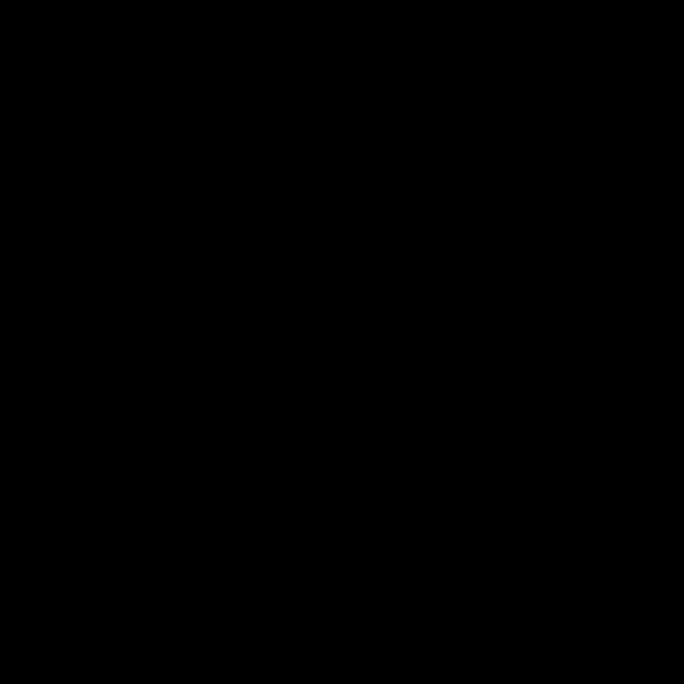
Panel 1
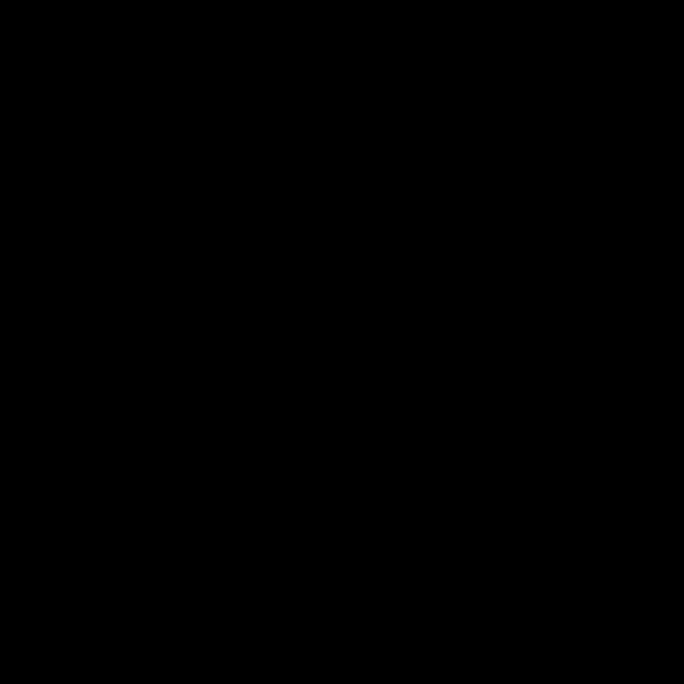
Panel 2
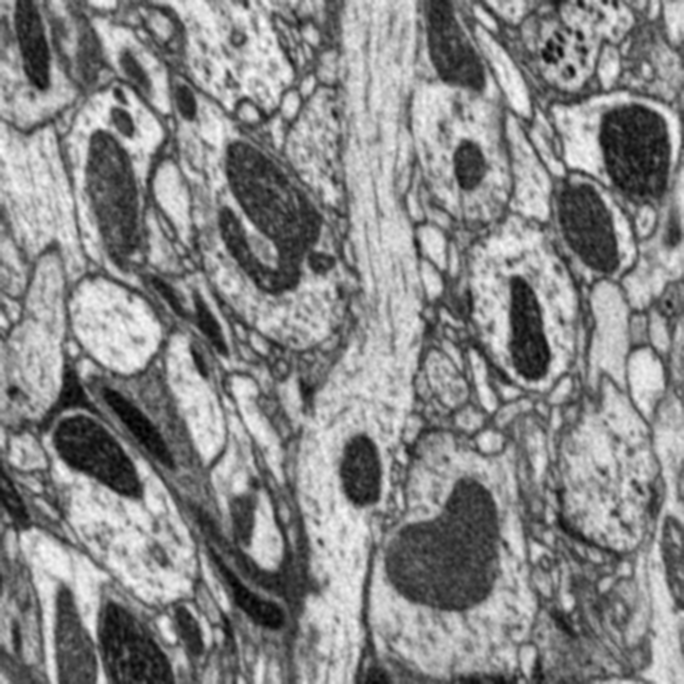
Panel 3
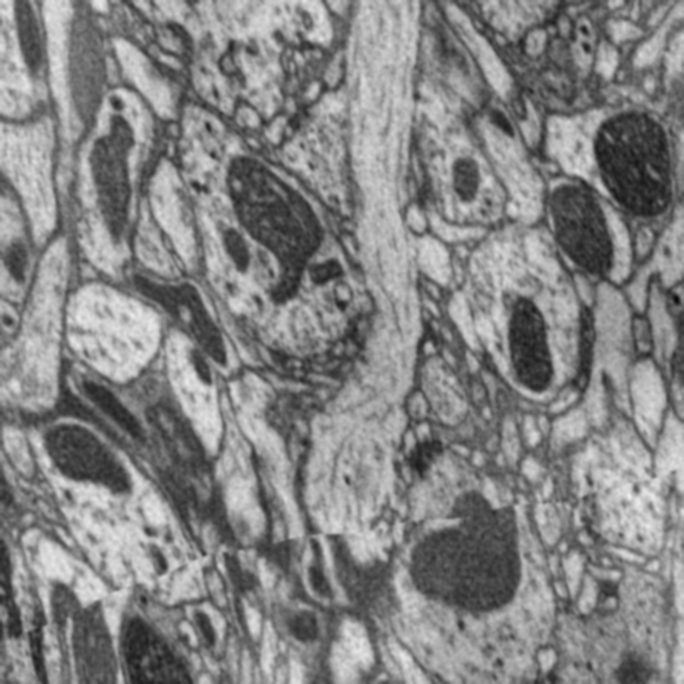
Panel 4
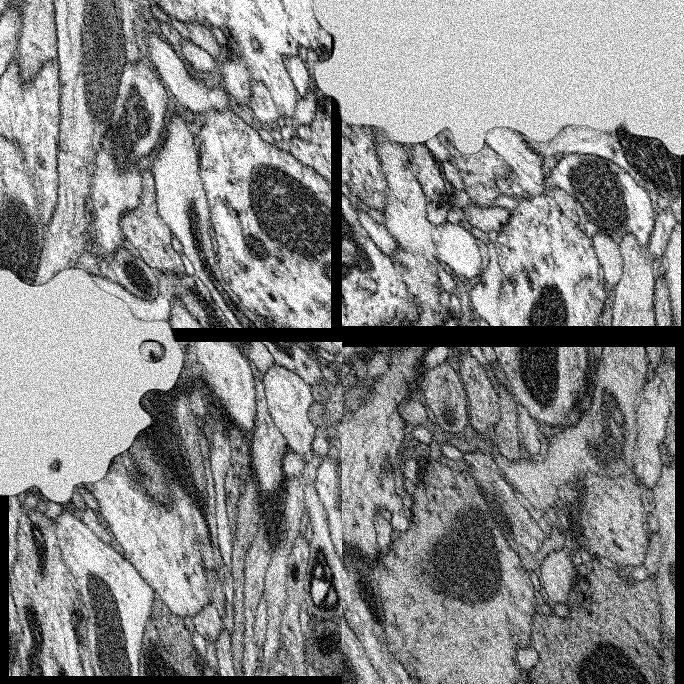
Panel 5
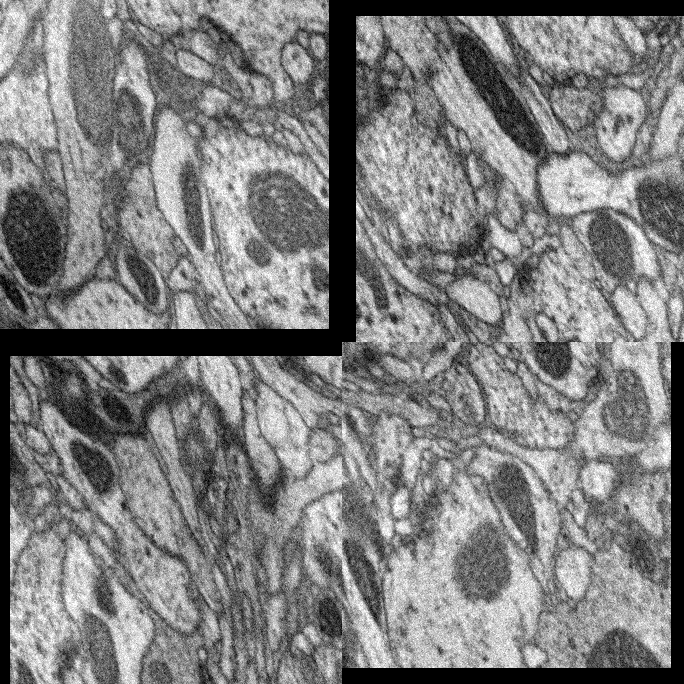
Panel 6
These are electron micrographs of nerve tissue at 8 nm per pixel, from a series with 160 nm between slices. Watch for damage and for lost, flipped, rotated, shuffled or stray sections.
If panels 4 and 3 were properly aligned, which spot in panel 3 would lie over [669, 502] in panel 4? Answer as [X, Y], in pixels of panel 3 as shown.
[659, 505]

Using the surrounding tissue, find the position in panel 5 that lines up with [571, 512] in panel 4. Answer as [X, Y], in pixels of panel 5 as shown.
[541, 519]

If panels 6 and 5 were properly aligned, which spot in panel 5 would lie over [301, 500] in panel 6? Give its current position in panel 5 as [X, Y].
[310, 473]

